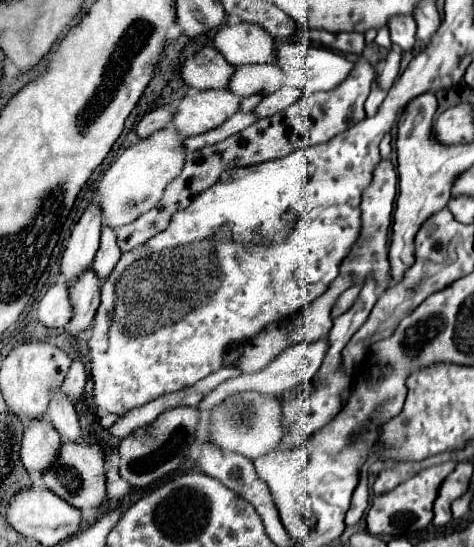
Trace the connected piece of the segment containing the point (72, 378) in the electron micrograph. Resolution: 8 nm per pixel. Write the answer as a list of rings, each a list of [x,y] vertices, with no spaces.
[[[84,355],[84,357],[78,357],[78,359],[74,359],[72,361],[72,365],[70,365],[70,371],[68,371],[68,375],[66,375],[66,379],[64,379],[64,383],[62,383],[62,387],[64,387],[64,391],[70,395],[70,399],[78,399],[80,395],[82,395],[82,391],[84,391],[84,385],[86,385],[86,365],[88,365],[88,355]]]

